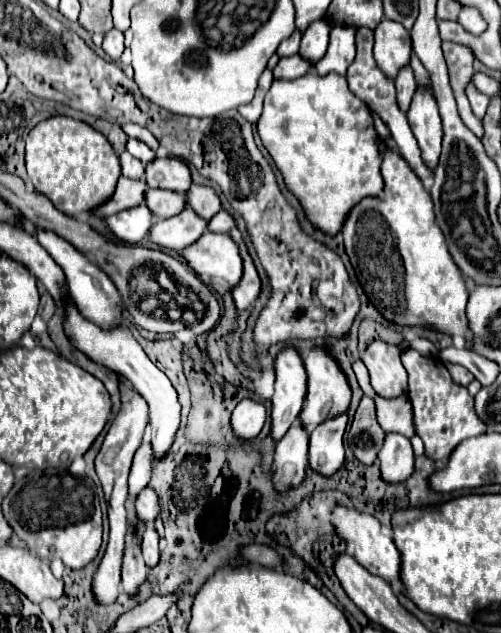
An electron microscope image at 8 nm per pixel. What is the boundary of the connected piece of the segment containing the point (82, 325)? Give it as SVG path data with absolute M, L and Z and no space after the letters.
M72 302L64 310L64 330L70 338L70 342L76 344L78 350L82 350L94 362L104 364L106 368L112 368L118 374L126 376L132 382L132 386L136 388L136 392L148 402L148 406L150 406L150 442L152 442L152 450L154 450L154 456L162 456L170 448L170 444L174 440L174 434L178 430L178 424L180 424L180 404L178 404L176 390L170 384L168 376L164 372L160 372L150 362L150 358L144 354L142 346L134 340L134 336L128 328L120 326L120 328L114 328L114 330L108 330L108 332L100 330L90 320L80 316L80 312L76 310L76 306Z

